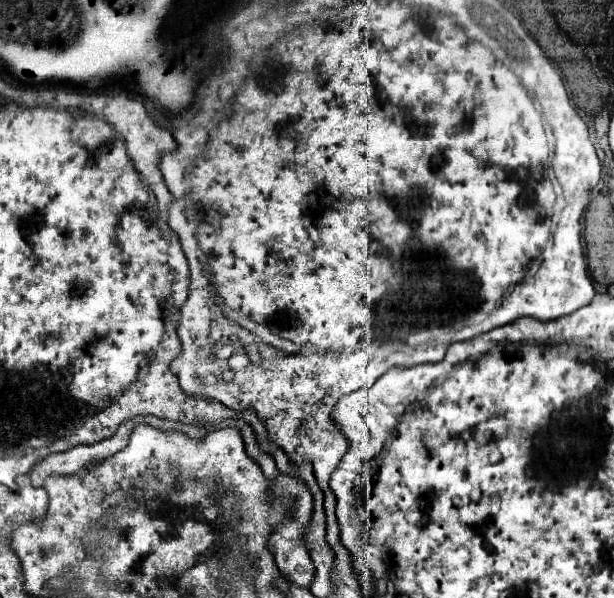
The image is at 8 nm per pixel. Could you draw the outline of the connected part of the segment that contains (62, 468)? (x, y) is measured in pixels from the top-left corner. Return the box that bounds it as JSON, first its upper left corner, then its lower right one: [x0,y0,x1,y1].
[29,416,185,488]

